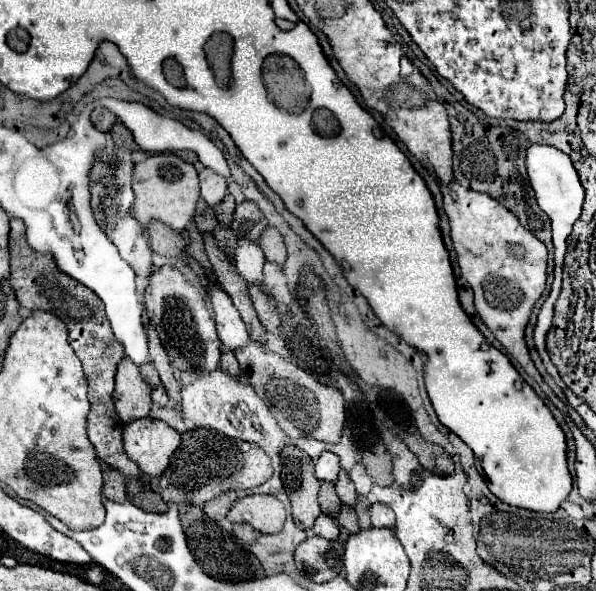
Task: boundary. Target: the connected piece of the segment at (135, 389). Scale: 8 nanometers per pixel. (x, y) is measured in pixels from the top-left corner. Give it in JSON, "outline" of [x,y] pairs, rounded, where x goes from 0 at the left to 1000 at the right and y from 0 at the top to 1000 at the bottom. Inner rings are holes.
{"outline":[[[206,604],[196,621],[190,679],[193,695],[206,716],[247,706],[253,692],[253,655],[237,641],[233,621],[213,604]]]}

